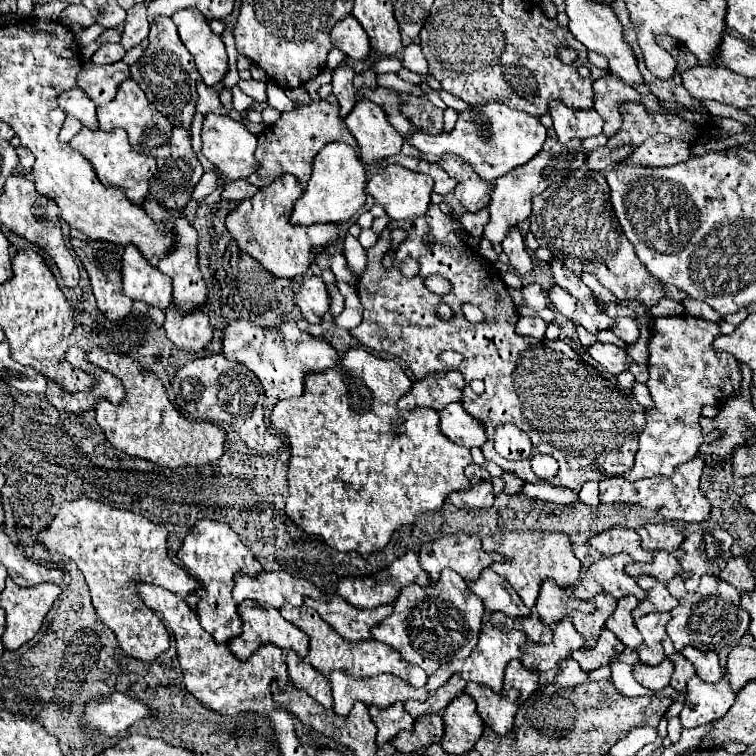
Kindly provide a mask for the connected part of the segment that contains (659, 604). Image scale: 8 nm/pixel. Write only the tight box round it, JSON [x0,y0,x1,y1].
[633,576,677,620]

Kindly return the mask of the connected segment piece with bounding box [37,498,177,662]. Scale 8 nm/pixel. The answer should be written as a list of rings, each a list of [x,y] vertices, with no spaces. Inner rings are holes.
[[[77,498],[61,504],[53,522],[37,536],[37,542],[39,540],[50,552],[52,562],[65,563],[66,570],[71,566],[81,570],[87,588],[89,584],[89,598],[97,608],[95,614],[117,634],[117,642],[125,654],[151,662],[169,648],[169,632],[139,598],[135,590],[135,570],[131,570],[131,564],[155,564],[155,570],[171,572],[177,568],[167,554],[165,526],[155,524],[141,514],[125,512],[109,504],[105,506],[93,498]]]

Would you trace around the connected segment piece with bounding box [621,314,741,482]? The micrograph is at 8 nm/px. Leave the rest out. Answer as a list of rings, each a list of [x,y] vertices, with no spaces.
[[[678,315],[670,317],[654,318],[649,340],[649,382],[647,388],[651,392],[651,398],[655,402],[653,410],[647,410],[647,426],[643,434],[639,436],[639,452],[635,456],[635,466],[621,474],[621,478],[629,482],[637,482],[641,478],[653,478],[653,476],[669,476],[673,474],[673,468],[677,464],[683,464],[697,456],[699,446],[713,442],[717,438],[717,432],[711,432],[709,436],[703,436],[699,418],[701,418],[701,406],[711,404],[717,406],[723,404],[725,398],[729,398],[733,392],[739,390],[741,384],[741,372],[737,358],[727,352],[717,352],[713,348],[713,340],[719,336],[719,326],[715,322],[707,322],[691,315]]]

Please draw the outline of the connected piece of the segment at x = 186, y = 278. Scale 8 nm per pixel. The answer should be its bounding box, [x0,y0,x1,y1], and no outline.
[157,216,207,314]

